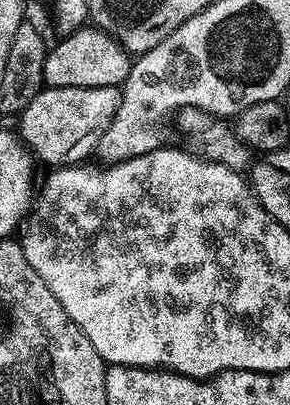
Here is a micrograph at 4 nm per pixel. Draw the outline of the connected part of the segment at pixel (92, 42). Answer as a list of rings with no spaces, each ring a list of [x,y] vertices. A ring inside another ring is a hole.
[[[83,27],[69,34],[66,41],[49,46],[44,59],[43,82],[49,88],[56,87],[112,87],[122,86],[130,74],[131,54],[127,53],[114,38],[97,27]]]

